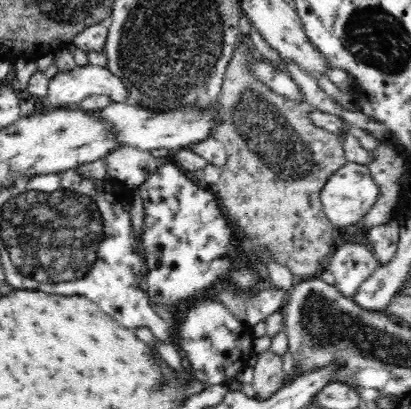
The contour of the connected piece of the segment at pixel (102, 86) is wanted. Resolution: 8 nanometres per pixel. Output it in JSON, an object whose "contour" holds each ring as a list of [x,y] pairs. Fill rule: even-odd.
{"contour":[[[90,63],[73,70],[58,71],[47,89],[48,101],[57,107],[80,103],[88,96],[97,95],[108,96],[116,103],[128,101],[125,83],[108,68]]]}

